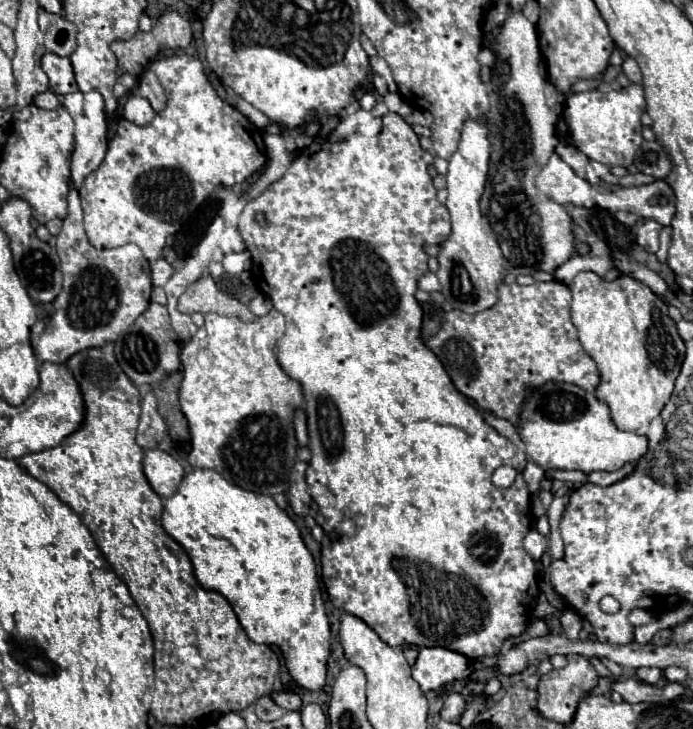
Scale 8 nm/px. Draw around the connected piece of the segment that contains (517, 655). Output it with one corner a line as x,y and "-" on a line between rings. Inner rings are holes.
512,647
508,653
500,655
498,669
502,671
502,675
508,675
508,677
524,673
528,669
528,657
526,657
526,653
522,649

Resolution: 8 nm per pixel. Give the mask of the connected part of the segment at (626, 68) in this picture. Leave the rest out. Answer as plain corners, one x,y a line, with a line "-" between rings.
626,57
624,59
624,63
622,63
622,71
626,73
626,77
630,79
630,81
642,81
642,73
640,73
640,69
638,69
638,65
636,65
636,61
632,59
632,57

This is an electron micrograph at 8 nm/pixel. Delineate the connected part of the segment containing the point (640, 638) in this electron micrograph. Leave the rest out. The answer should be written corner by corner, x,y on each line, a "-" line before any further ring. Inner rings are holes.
652,621
648,625
640,625
634,631
634,641
636,643
648,643
656,635
656,631
660,631
660,623
658,621

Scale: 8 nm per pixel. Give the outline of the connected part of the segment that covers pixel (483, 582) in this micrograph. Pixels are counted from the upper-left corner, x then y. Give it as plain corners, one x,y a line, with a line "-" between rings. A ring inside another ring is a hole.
388,113
384,117
384,129
378,135
365,135
364,140
361,135
358,147
355,146
356,135
350,135
342,141
330,144
329,149
320,149
310,157
300,155
280,181
272,183
268,191
264,191
258,199
248,203
252,215
240,217
238,231
246,241
254,265
260,267
264,281
268,283
268,297
274,309
286,317
286,335
278,343
278,361
282,369
304,389
304,409
308,415
310,433
308,449
312,451
312,461
306,469
306,483
320,513
326,517
324,531
330,533
322,539
321,579
332,603
340,611
356,615
364,623
368,623
390,647
444,647
462,653
472,661
482,657
494,657
498,655
506,639
520,637
524,633
530,587
536,583
536,563
522,547
522,539
530,531
530,493
522,477
526,455
506,453
506,443
502,435
496,433
484,421
484,415
454,389
438,357
420,339
423,310
420,309
420,303
416,301
414,293
418,277
422,277
428,271
428,255
422,249
424,241
420,235
448,235
450,217
446,213
446,207
436,199
436,189
432,189
432,177
428,175
426,167
426,163
432,163
432,155
422,151
418,137
410,129
410,125
404,123
400,115
-
256,215
264,215
268,223
256,223
-
506,463
518,471
518,477
510,489
498,489
492,485
490,477
496,467

